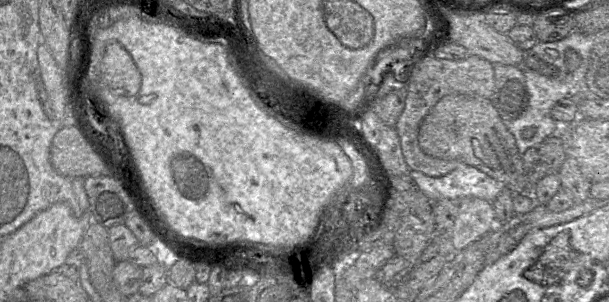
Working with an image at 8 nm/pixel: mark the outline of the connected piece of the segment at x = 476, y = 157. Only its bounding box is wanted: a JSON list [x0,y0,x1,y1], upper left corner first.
[418,95,528,193]

